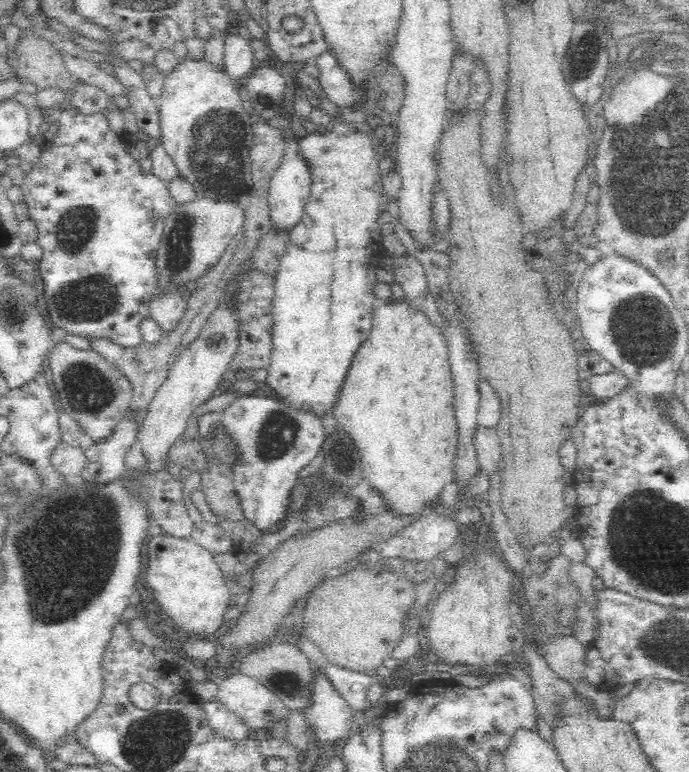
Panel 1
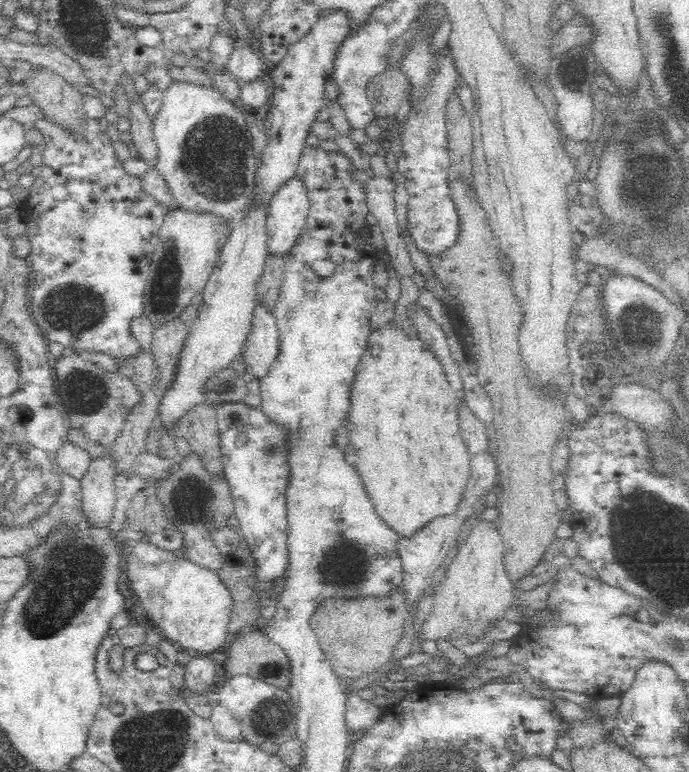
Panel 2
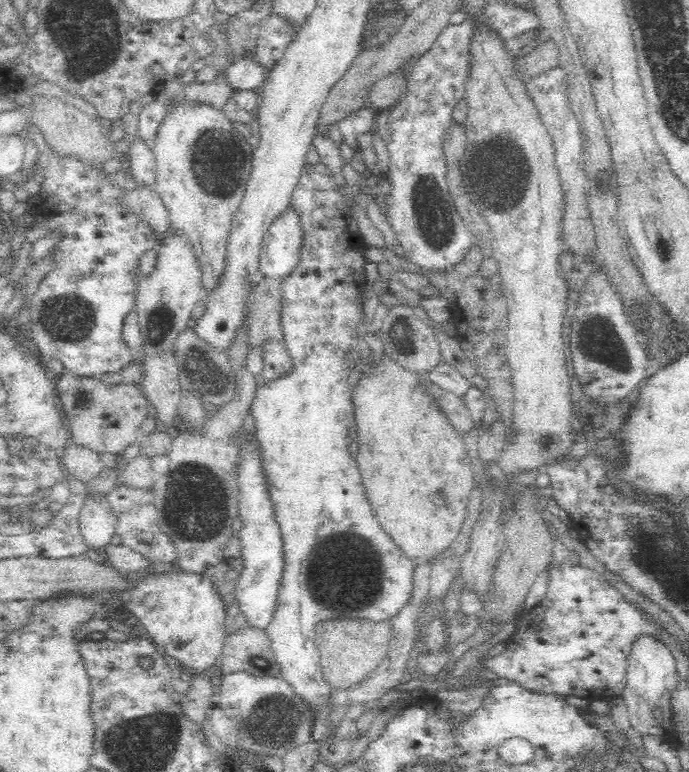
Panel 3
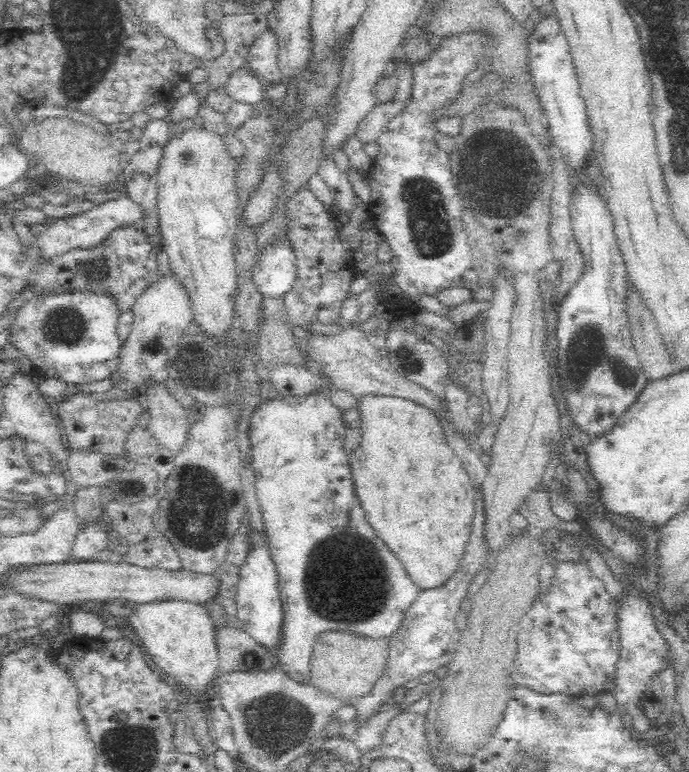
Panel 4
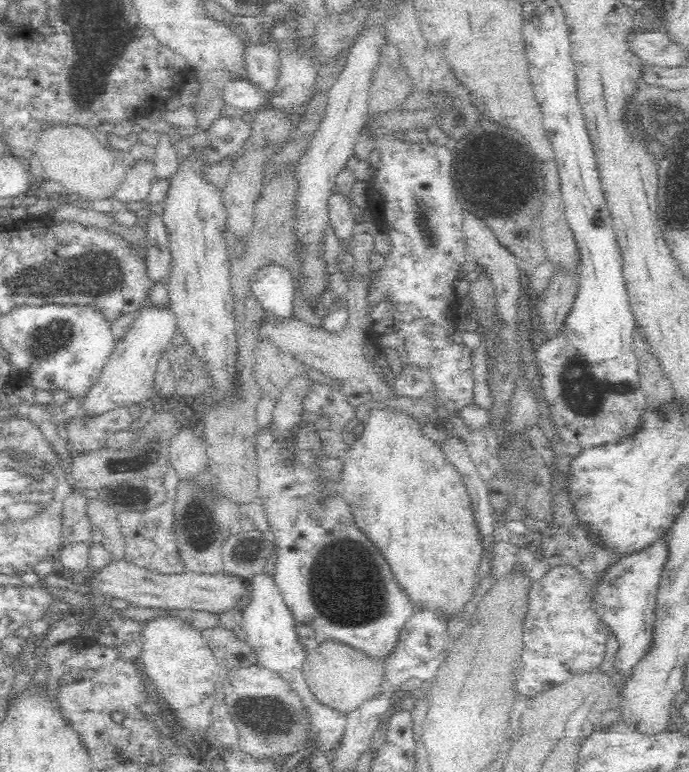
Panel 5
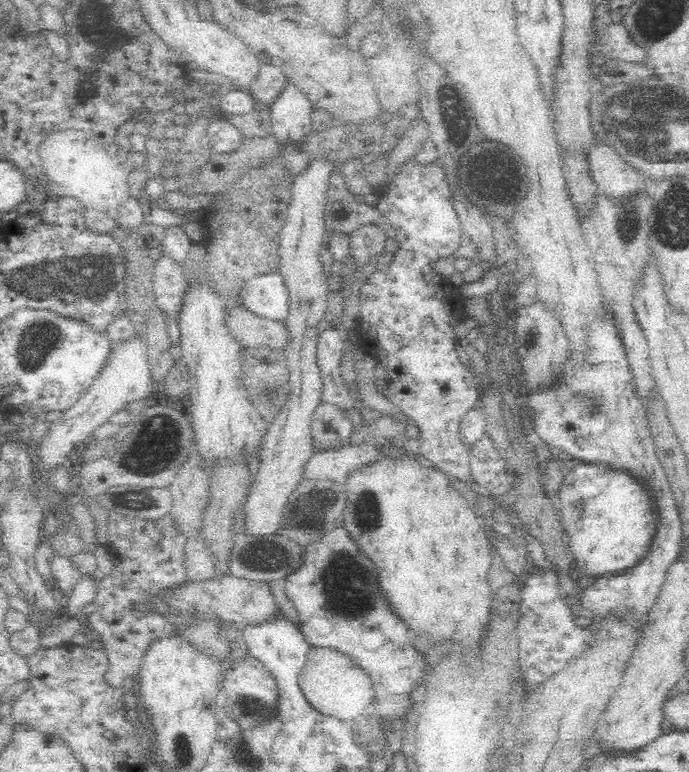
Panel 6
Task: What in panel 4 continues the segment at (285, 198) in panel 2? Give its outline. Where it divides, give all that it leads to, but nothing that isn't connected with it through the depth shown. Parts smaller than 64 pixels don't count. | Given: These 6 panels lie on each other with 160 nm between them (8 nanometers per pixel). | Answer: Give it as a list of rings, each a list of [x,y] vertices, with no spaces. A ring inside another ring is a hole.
[[[287,239],[270,245],[252,267],[251,280],[262,298],[284,300],[297,279],[296,257]]]

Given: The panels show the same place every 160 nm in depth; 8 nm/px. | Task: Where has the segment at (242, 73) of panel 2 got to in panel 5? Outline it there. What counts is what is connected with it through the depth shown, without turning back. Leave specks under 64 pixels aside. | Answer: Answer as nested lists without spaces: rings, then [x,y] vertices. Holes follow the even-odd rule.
[[[227,80],[223,98],[225,105],[242,111],[259,111],[265,106],[265,97],[248,80]]]

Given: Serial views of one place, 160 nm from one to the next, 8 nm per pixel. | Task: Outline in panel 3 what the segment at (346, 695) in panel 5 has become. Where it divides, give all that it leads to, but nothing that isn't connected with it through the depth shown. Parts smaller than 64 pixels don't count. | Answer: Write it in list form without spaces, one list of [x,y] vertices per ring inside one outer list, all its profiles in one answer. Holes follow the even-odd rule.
[[[364,619],[325,620],[315,628],[315,642],[322,678],[332,689],[347,689],[366,680],[379,668],[393,640],[390,621],[368,623]]]

